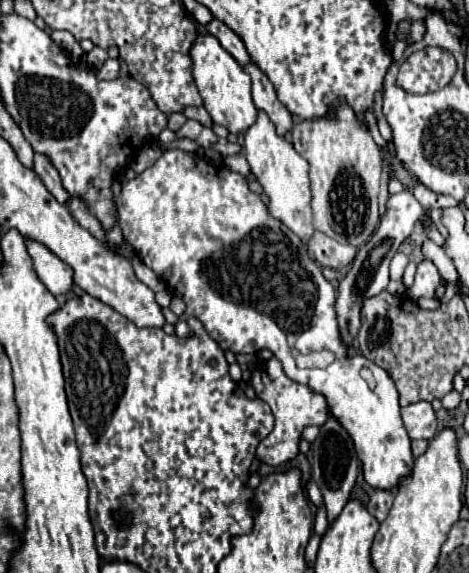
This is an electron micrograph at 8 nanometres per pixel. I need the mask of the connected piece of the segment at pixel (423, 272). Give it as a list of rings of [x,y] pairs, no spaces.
[[[422,260],[418,264],[418,272],[416,272],[414,284],[408,290],[408,294],[414,296],[414,298],[434,298],[440,280],[442,278],[440,278],[438,268],[430,260]]]

